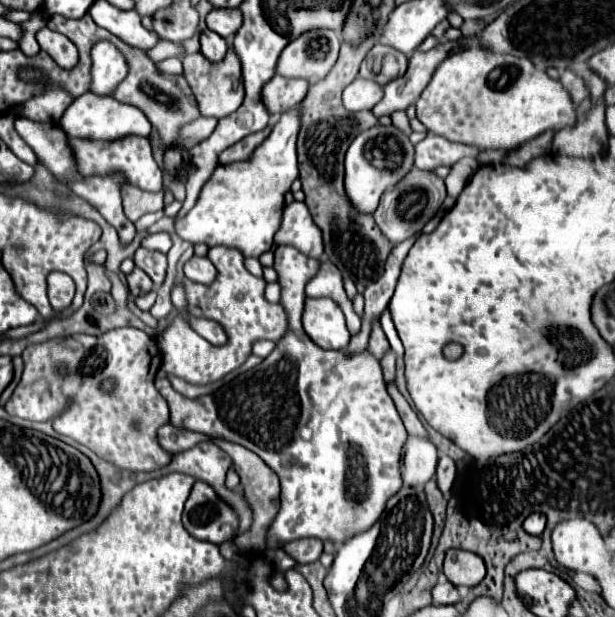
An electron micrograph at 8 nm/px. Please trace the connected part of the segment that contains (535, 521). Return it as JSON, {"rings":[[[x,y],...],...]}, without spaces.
{"rings":[[[531,514],[529,518],[525,518],[523,528],[525,528],[525,532],[527,532],[527,534],[541,536],[541,534],[543,534],[543,530],[545,530],[545,522],[547,522],[545,514]]]}

